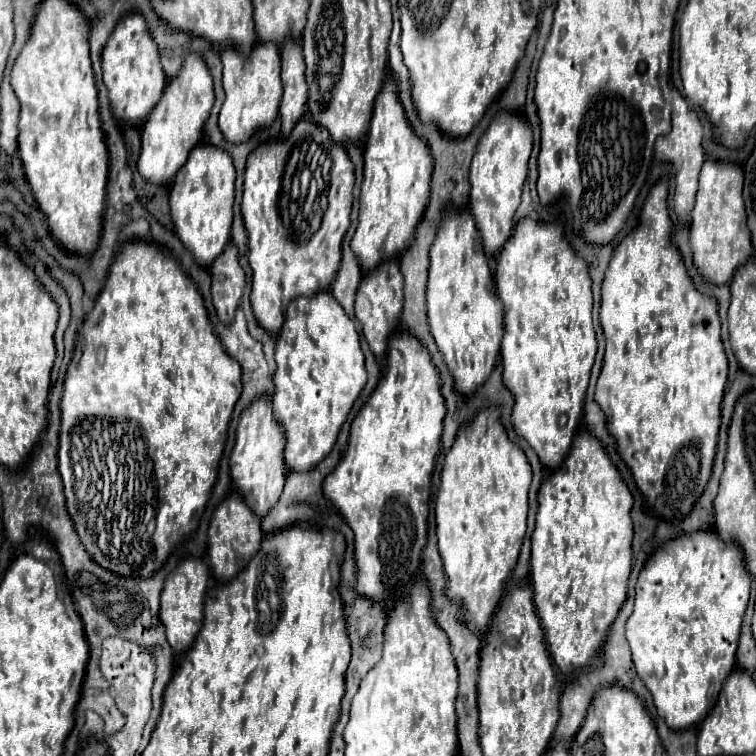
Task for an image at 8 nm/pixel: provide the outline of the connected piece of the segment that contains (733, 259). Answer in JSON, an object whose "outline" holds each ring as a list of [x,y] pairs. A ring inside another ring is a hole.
{"outline":[[[719,161],[703,163],[689,241],[691,241],[693,265],[697,273],[707,283],[713,283],[717,287],[729,283],[735,271],[741,265],[745,265],[745,261],[749,261],[753,255],[741,191],[743,191],[743,171],[737,165],[719,163]]]}

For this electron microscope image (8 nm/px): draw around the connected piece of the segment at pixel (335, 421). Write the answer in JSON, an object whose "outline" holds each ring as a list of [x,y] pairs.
{"outline":[[[321,291],[315,297],[301,297],[289,304],[286,311],[285,325],[277,335],[275,351],[277,371],[273,375],[275,393],[271,397],[273,415],[277,423],[285,429],[285,449],[283,459],[291,471],[311,471],[323,457],[327,457],[337,441],[341,425],[345,423],[355,399],[361,395],[367,383],[365,357],[359,345],[359,333],[351,317],[341,309],[331,291]]]}

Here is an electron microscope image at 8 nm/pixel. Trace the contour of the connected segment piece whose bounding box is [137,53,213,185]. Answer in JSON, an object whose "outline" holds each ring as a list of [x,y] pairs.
{"outline":[[[189,53],[183,63],[179,77],[171,79],[163,91],[163,97],[151,111],[143,135],[141,135],[141,153],[137,169],[141,177],[153,185],[169,185],[177,175],[177,169],[185,165],[191,149],[201,141],[203,125],[213,107],[213,83],[211,73],[201,55]]]}

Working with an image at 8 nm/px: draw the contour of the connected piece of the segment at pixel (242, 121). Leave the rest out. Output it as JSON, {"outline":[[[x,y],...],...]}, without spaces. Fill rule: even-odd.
{"outline":[[[257,43],[251,55],[243,55],[235,49],[225,49],[221,53],[223,61],[223,87],[225,103],[219,113],[219,129],[227,141],[245,143],[253,133],[273,125],[279,115],[279,103],[283,95],[281,83],[281,57],[275,45]]]}

